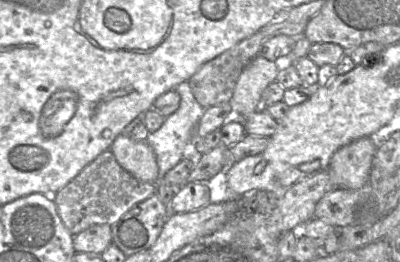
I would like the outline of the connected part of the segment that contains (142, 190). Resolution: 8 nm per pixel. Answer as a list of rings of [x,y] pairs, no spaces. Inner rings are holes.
[[[105,150],[51,197],[63,224],[72,235],[76,235],[92,225],[113,224],[133,206],[153,194],[156,194],[155,182],[138,180],[122,168],[110,150]]]

